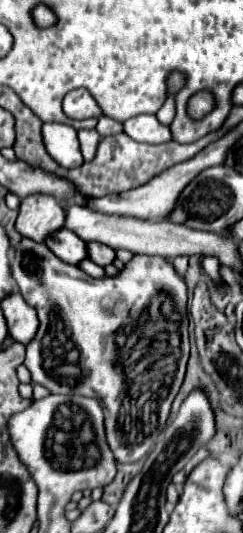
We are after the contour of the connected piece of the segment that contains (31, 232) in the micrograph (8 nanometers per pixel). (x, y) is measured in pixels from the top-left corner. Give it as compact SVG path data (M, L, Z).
M36 193L20 201L16 229L22 237L42 243L50 233L64 227L64 211L56 197Z

